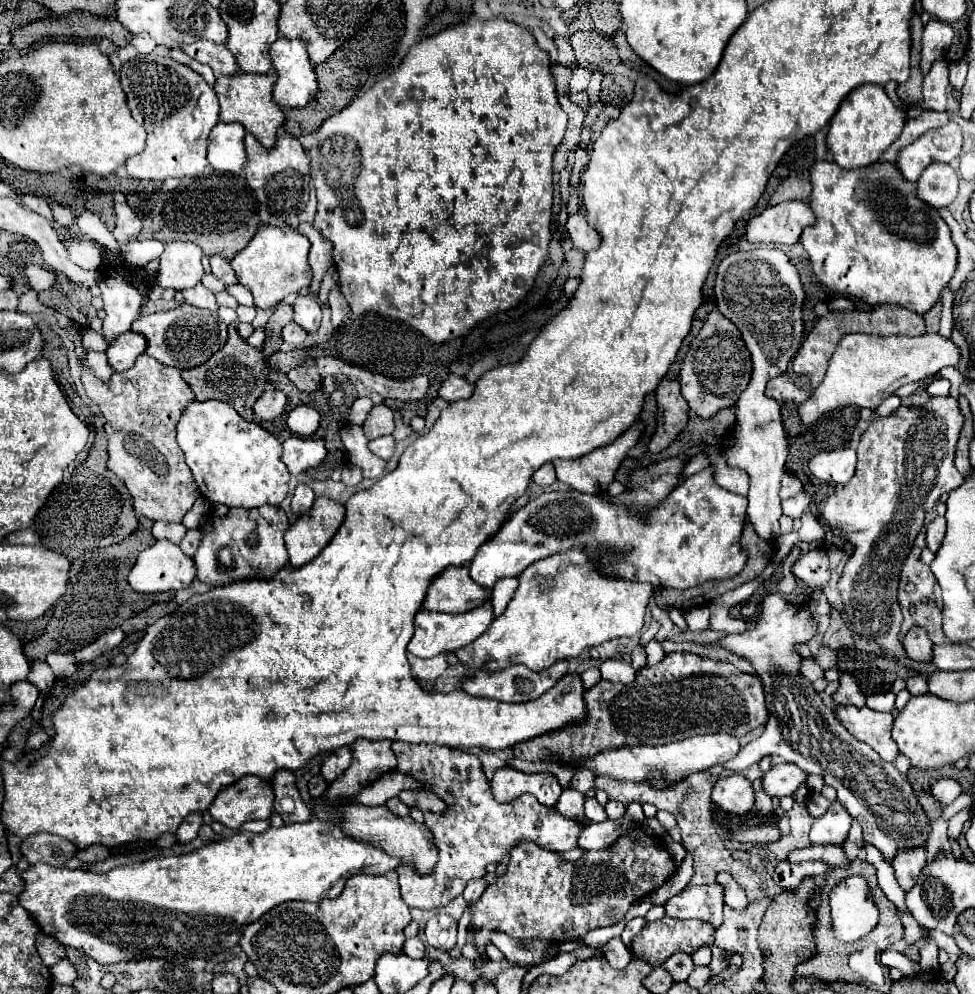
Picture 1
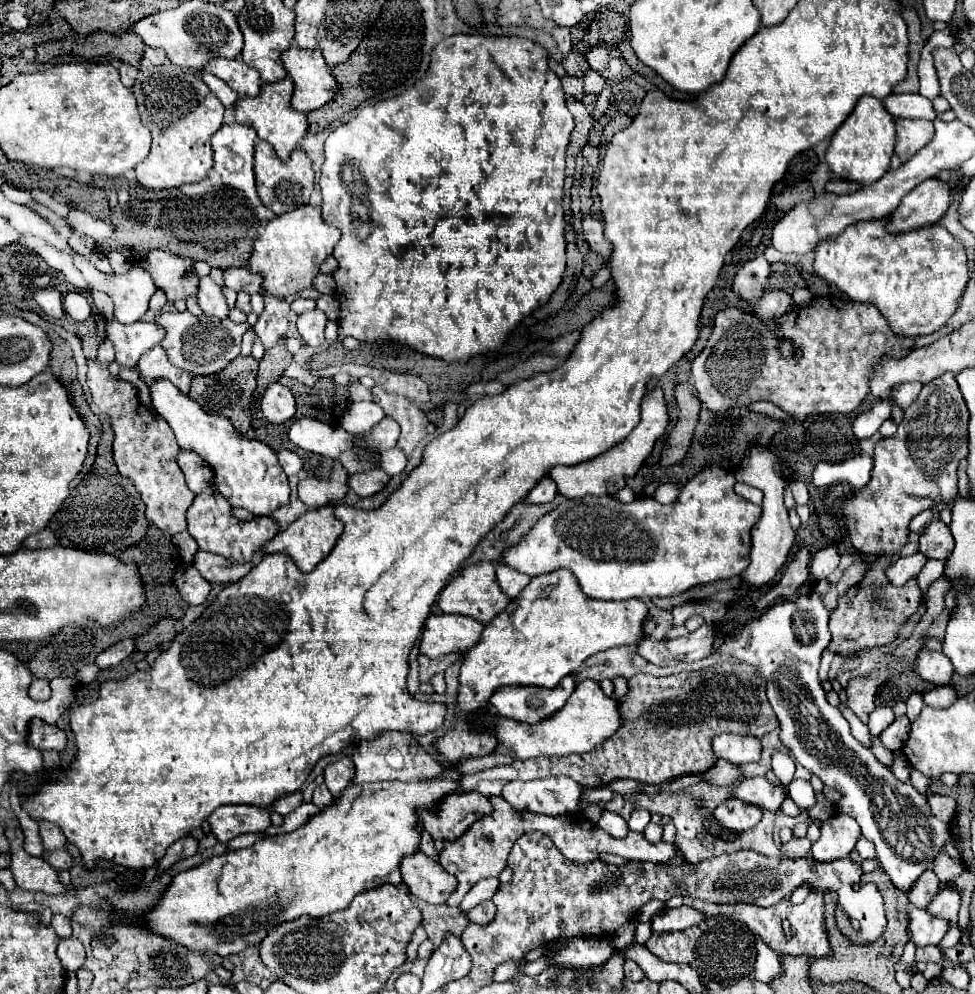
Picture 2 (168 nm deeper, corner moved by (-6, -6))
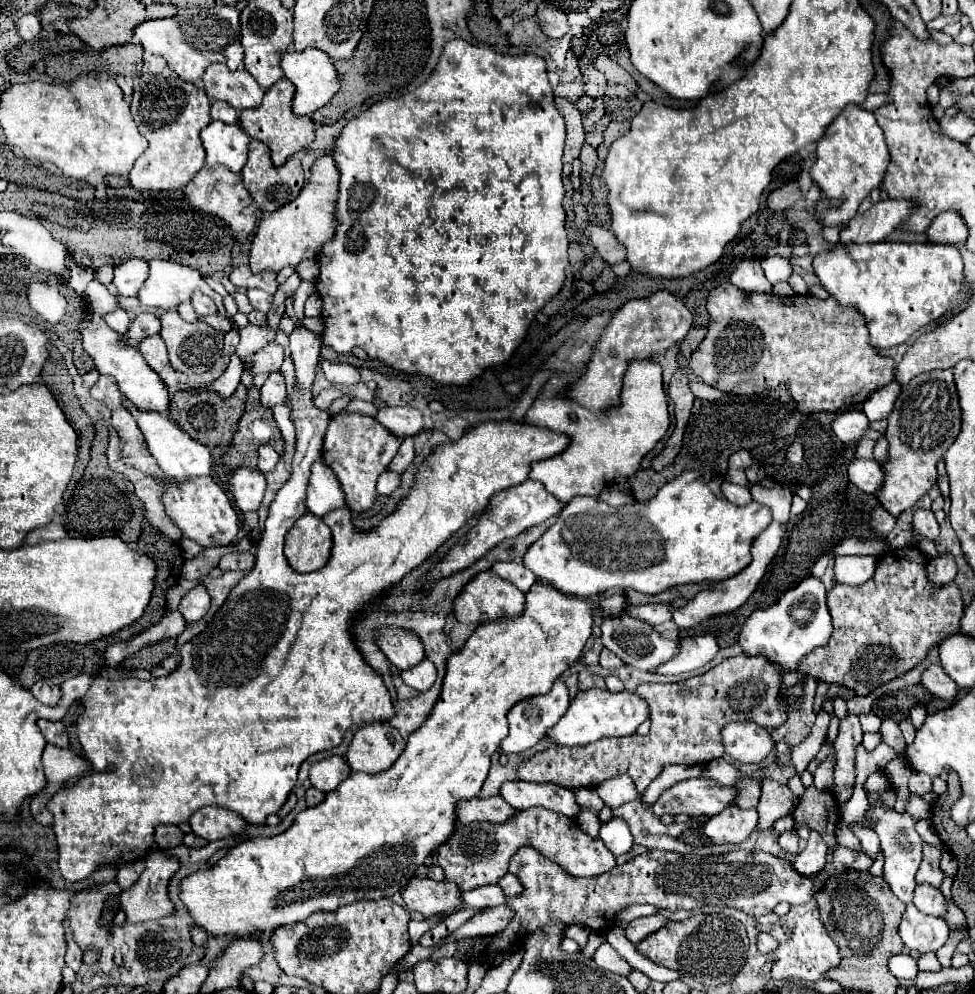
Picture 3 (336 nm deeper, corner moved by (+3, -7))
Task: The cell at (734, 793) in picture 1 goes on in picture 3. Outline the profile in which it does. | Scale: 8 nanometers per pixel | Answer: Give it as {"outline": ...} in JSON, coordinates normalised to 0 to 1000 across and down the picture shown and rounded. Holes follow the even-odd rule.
{"outline":[[[748,811],[742,817],[729,821],[721,837],[731,849],[758,849],[768,843],[774,831],[776,831],[774,815],[760,815],[756,811]]]}

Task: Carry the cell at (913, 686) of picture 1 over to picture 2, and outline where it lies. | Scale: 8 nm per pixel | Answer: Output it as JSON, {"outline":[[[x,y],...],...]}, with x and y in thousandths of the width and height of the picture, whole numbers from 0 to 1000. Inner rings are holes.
{"outline":[[[937,699],[937,701],[933,701],[933,703],[929,705],[929,709],[931,709],[931,717],[929,717],[929,721],[931,721],[933,725],[937,725],[937,723],[942,721],[942,717],[944,717],[946,709],[948,709],[946,699]]]}

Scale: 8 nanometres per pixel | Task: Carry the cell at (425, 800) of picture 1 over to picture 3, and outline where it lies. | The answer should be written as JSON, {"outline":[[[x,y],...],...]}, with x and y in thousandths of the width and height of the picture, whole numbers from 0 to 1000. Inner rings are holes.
{"outline":[[[514,801],[506,803],[485,803],[485,805],[473,805],[469,807],[467,821],[469,821],[469,833],[499,825],[499,827],[518,827],[524,823],[530,815],[526,815]]]}

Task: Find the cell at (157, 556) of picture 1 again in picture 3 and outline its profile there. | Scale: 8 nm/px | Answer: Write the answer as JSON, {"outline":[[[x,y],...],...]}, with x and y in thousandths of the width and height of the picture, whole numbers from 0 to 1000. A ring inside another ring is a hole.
{"outline":[[[202,588],[200,592],[196,592],[184,608],[184,616],[192,626],[204,624],[212,616],[212,612],[214,612],[214,598],[208,588]]]}

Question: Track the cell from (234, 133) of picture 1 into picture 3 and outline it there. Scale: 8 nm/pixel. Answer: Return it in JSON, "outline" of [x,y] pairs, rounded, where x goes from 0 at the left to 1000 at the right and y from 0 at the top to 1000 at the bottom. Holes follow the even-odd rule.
{"outline":[[[218,121],[206,133],[206,141],[212,153],[214,167],[229,165],[237,173],[247,175],[247,169],[253,163],[253,147],[257,139],[245,125],[231,125],[227,121]]]}

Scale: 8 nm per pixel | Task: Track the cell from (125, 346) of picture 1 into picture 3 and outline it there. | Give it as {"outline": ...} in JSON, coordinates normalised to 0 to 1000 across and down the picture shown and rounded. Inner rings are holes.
{"outline":[[[143,316],[134,324],[130,336],[126,336],[122,340],[130,348],[143,348],[151,338],[163,336],[163,332],[165,332],[165,326],[163,326],[163,320],[161,318],[157,318],[157,316]]]}

